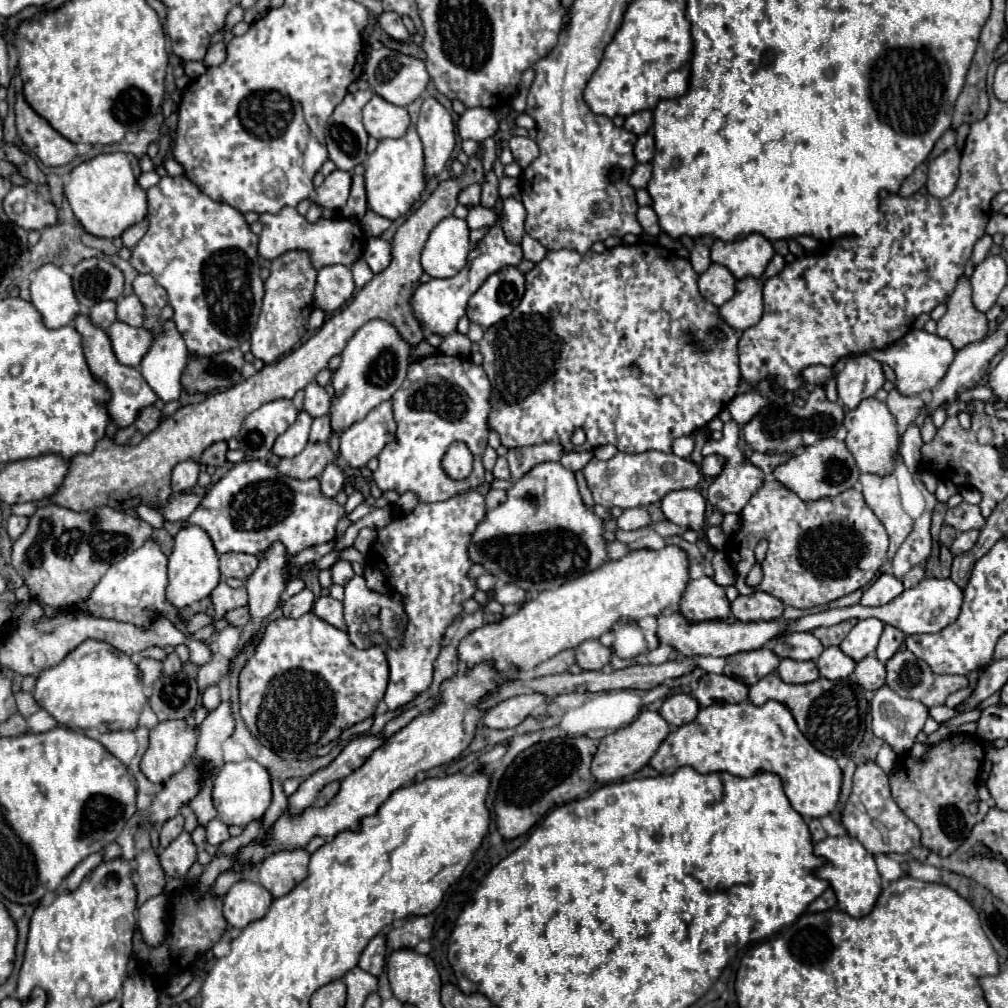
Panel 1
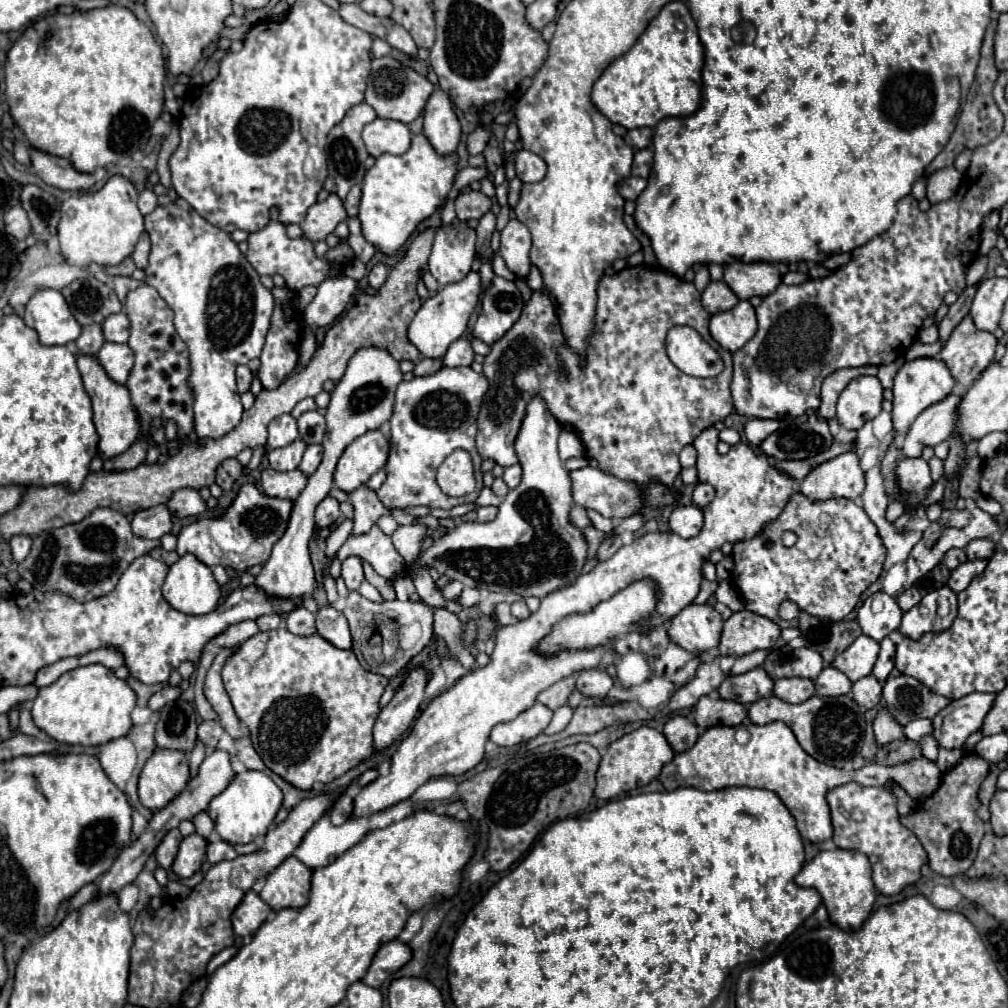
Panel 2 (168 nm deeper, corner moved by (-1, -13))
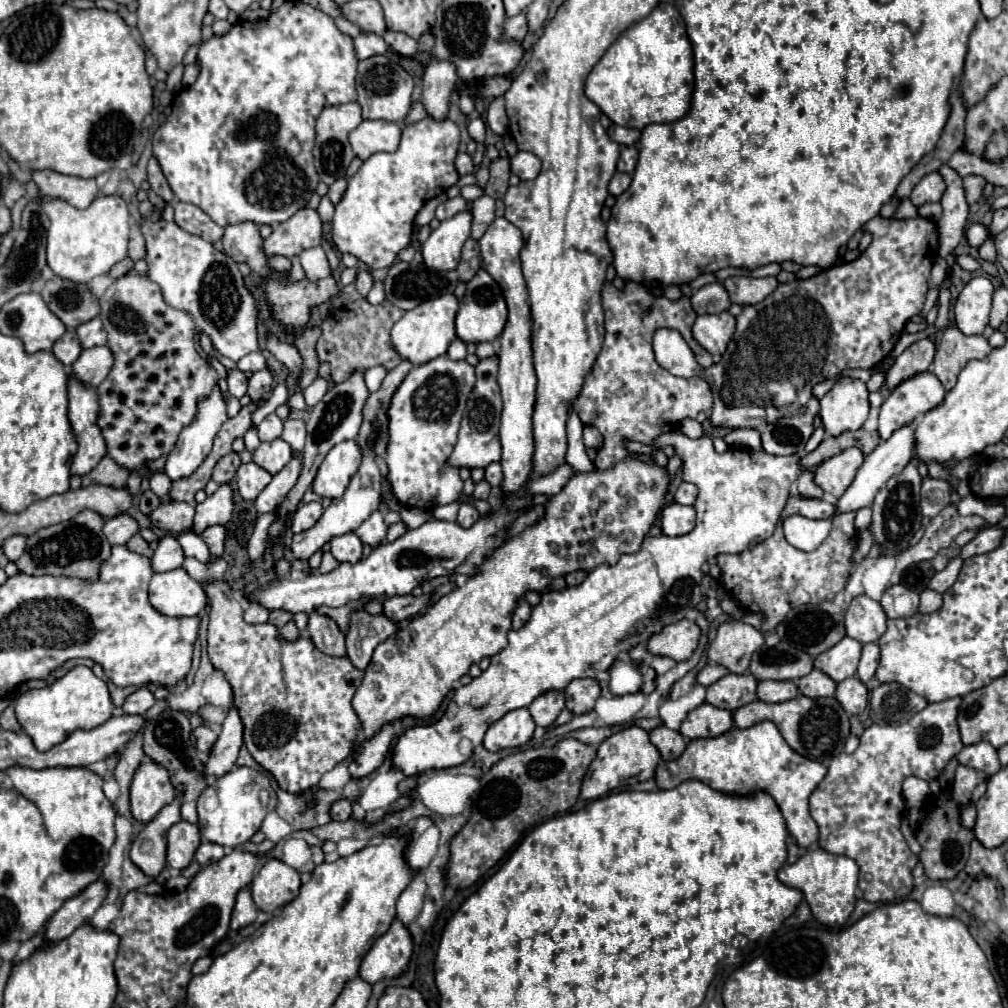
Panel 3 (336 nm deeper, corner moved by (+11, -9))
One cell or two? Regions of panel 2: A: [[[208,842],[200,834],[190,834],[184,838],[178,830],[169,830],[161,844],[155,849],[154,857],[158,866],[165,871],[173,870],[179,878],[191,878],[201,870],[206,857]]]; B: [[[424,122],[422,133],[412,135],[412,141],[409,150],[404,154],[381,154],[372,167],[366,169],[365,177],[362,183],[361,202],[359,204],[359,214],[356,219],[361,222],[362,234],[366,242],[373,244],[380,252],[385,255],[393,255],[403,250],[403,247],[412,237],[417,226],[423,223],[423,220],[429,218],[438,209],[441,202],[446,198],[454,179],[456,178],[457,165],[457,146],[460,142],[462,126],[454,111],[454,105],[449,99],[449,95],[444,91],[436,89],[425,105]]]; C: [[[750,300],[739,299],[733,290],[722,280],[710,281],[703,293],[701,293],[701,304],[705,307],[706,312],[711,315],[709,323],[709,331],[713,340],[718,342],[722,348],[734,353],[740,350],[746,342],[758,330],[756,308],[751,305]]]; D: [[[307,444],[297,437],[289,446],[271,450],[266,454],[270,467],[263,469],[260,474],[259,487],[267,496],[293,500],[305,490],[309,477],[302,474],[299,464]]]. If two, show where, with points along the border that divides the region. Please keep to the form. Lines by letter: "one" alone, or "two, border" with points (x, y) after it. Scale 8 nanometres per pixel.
A: two, border (183, 837), (178, 843), (178, 849), (170, 869)
B: two, border (422, 133), (430, 143), (430, 146), (438, 154), (447, 156), (450, 153), (455, 153)
C: two, border (739, 299), (731, 309), (711, 315)
D: two, border (270, 467), (278, 471), (288, 471), (298, 467)

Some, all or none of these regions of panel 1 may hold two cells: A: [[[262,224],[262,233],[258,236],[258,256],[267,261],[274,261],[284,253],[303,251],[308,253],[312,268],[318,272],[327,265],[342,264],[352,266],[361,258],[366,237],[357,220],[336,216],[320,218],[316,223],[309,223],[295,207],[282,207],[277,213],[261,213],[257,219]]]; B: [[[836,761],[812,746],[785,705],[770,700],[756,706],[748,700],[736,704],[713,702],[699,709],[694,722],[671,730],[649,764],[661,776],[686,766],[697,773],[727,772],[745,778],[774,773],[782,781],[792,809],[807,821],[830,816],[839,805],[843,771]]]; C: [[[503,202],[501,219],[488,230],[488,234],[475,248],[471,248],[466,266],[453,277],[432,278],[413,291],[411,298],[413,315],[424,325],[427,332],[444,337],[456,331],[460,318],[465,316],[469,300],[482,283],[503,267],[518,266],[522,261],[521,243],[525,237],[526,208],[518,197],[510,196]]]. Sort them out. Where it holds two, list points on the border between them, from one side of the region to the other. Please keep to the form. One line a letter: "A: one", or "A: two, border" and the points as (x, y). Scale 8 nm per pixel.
A: one
B: one
C: two, border (499, 223), (503, 235), (510, 242), (520, 246)

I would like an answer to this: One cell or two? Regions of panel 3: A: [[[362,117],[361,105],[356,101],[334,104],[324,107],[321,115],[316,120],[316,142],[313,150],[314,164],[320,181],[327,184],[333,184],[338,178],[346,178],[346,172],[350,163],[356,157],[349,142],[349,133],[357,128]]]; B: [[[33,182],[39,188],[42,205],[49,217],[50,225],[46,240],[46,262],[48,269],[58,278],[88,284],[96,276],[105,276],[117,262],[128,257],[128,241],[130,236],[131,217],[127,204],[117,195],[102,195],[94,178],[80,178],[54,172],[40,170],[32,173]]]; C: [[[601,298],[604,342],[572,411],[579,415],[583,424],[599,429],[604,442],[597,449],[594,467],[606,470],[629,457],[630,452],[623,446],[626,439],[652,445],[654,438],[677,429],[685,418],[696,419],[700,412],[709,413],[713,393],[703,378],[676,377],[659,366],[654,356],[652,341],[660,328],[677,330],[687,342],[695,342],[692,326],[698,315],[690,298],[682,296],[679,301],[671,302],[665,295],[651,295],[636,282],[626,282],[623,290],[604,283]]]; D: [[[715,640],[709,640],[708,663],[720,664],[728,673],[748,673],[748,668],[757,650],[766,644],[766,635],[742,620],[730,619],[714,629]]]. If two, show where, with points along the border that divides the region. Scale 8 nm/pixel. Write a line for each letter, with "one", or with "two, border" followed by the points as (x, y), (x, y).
A: one
B: two, border (100, 194), (83, 208), (74, 207), (59, 198), (42, 200)
C: one
D: one

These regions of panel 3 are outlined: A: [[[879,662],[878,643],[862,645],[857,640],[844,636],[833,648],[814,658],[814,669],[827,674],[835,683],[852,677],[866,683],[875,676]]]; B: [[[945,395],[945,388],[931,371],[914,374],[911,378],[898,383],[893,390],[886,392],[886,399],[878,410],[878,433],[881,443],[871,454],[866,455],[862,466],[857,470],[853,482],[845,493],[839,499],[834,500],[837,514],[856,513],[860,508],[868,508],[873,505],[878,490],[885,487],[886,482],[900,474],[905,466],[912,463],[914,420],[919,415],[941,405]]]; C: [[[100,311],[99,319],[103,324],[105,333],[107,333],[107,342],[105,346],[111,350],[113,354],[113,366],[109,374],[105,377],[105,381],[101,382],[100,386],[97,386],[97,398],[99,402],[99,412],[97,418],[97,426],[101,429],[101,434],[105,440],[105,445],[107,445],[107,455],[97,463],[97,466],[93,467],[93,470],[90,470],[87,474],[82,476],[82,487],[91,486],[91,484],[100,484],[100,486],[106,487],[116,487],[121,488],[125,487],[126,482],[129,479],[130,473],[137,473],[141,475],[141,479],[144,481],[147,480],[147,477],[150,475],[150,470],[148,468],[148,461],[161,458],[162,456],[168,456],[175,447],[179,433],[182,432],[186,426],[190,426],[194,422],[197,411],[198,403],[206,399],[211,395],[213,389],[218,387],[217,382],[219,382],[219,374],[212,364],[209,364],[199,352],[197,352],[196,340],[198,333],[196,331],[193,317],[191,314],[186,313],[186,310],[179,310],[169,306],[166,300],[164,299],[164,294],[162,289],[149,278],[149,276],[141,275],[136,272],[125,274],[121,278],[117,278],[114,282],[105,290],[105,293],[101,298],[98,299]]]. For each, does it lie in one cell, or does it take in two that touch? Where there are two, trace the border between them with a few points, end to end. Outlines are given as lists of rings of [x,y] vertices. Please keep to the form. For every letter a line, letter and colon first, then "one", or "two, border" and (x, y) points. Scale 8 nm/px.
A: two, border (862, 645), (855, 672), (856, 676)
B: two, border (913, 423), (901, 426), (887, 439), (881, 441)
C: two, border (106, 455), (118, 463), (130, 472)

